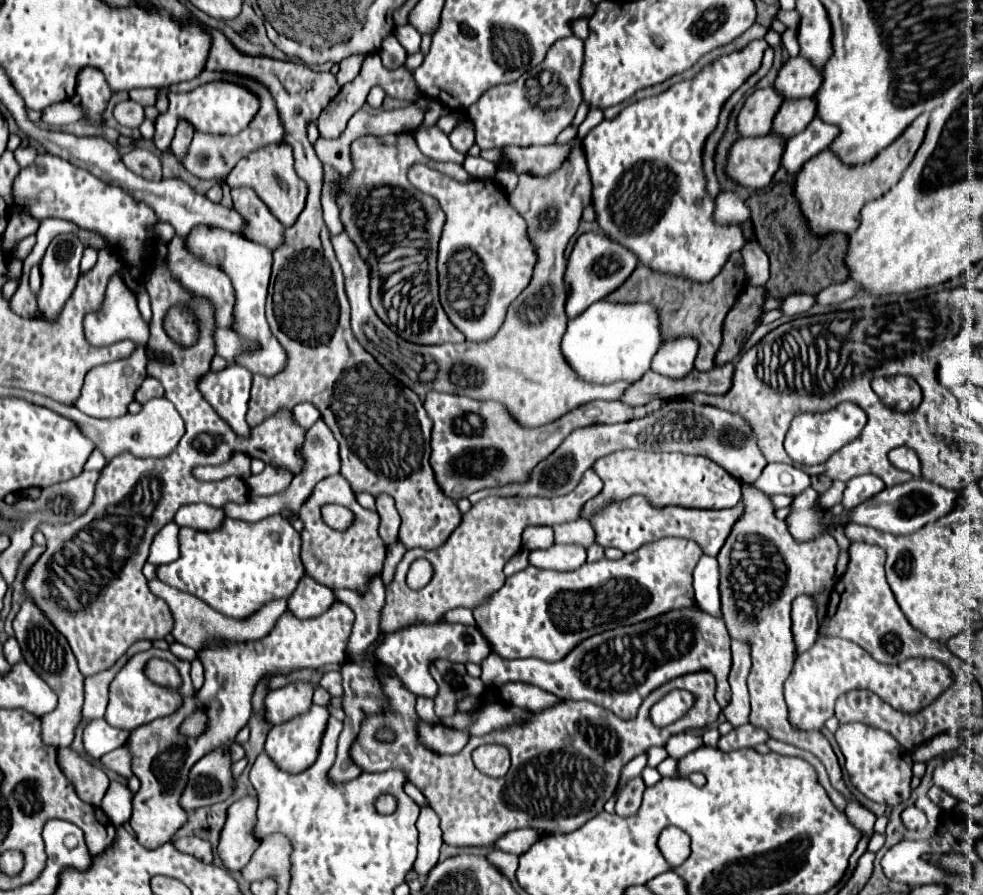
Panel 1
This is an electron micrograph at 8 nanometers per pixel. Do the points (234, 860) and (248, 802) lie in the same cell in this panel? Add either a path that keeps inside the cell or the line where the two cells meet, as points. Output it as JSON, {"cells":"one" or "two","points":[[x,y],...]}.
{"cells":"one","points":[[230,832]]}

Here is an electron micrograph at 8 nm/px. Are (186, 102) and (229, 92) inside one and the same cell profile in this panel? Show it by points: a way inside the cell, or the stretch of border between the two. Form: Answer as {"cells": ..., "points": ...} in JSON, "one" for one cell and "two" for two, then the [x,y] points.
{"cells":"one","points":[[182,110],[210,107],[222,100]]}

